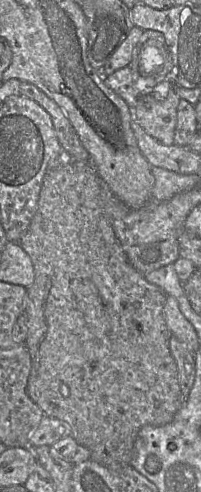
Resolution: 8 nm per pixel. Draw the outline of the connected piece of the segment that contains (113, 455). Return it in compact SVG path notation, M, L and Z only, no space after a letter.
M66 152L47 169L42 181L36 212L18 243L29 255L34 268L34 281L26 288L23 313L26 315L27 335L25 346L31 358L31 371L26 391L40 407L44 416L66 422L72 437L91 452L91 459L107 467L130 464L139 430L146 425L164 426L173 421L184 403L177 364L169 349L170 332L164 319L167 295L155 284L148 282L143 274L129 262L114 229L103 210L104 184L94 166L71 159Z

